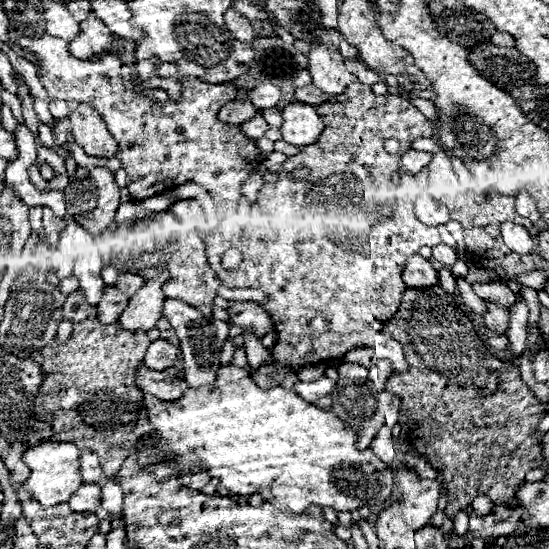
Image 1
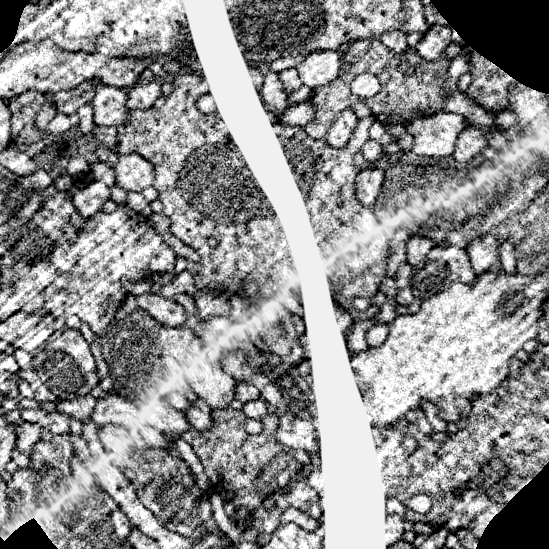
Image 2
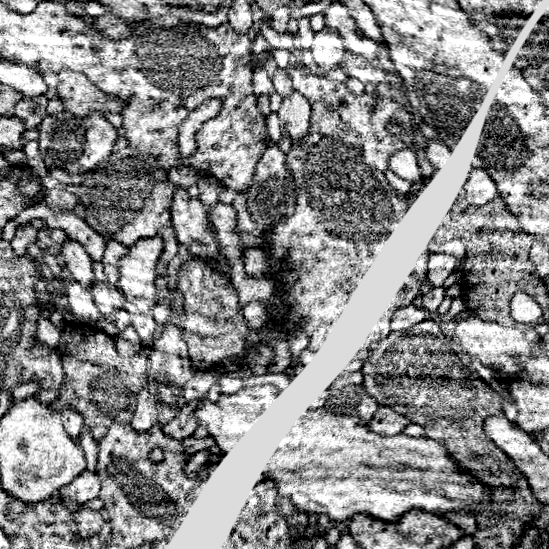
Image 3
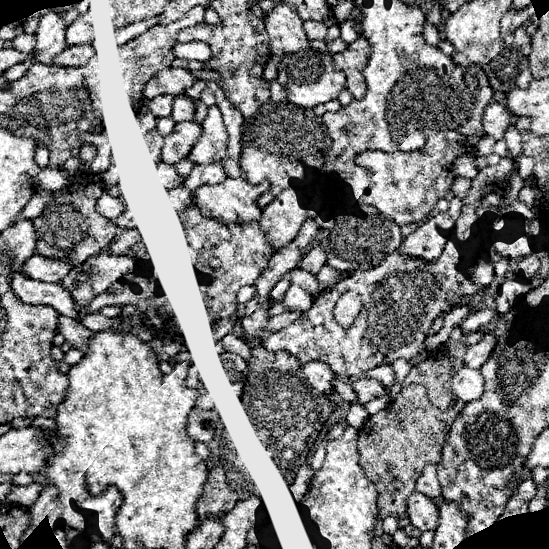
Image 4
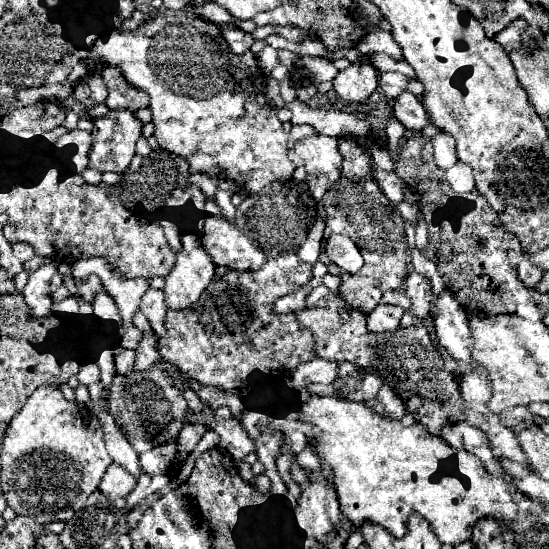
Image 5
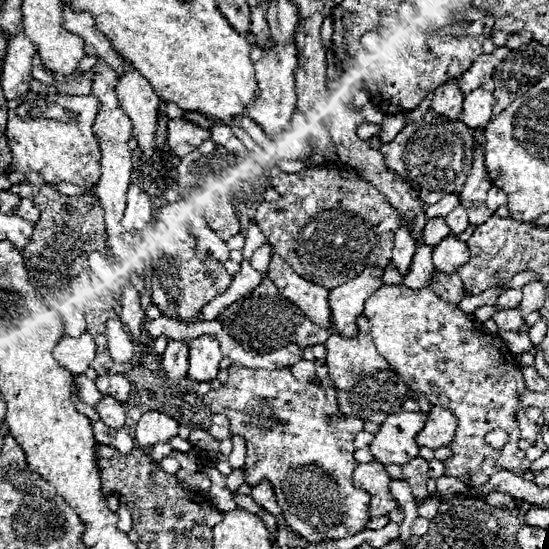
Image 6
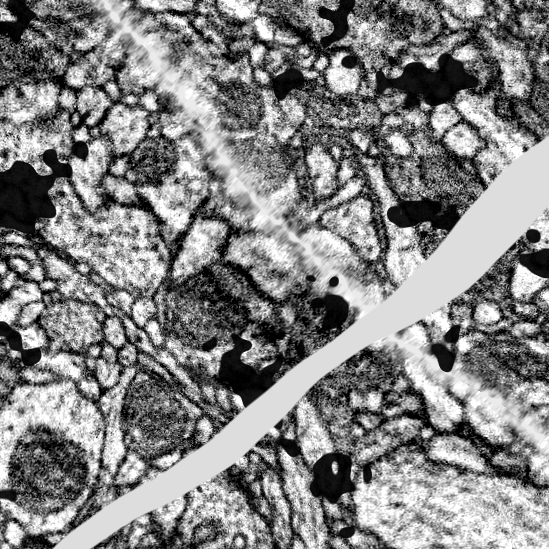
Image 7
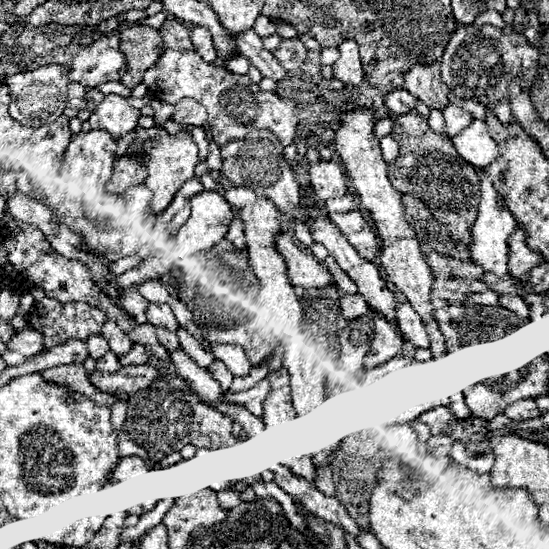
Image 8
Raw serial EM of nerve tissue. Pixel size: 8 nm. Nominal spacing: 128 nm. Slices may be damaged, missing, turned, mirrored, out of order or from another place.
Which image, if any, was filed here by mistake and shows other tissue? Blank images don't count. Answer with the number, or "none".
none

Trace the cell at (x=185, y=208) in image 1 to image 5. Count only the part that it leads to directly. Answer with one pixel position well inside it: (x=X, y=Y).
(x=221, y=238)

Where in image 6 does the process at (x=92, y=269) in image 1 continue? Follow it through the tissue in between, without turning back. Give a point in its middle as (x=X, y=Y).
(x=452, y=253)

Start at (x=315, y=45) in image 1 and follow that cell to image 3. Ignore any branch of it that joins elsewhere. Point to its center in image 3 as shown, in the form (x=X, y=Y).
(x=327, y=51)

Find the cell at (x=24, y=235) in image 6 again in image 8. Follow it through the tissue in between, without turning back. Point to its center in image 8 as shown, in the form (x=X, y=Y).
(x=491, y=235)

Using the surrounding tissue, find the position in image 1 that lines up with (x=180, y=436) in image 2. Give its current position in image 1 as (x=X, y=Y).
(x=88, y=313)

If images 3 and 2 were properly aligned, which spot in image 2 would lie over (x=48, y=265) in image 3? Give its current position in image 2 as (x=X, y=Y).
(x=171, y=448)

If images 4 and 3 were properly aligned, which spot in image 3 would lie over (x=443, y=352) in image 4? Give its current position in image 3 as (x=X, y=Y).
(x=418, y=180)

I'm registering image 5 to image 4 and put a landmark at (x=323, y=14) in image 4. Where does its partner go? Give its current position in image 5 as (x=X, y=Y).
(x=58, y=104)

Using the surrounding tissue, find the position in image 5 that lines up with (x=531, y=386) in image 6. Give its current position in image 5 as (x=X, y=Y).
(x=4, y=222)

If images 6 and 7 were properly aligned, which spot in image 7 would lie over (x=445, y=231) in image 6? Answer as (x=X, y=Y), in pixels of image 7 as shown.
(x=120, y=342)

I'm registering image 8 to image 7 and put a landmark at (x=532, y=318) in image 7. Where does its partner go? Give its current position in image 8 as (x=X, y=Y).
(x=519, y=286)

